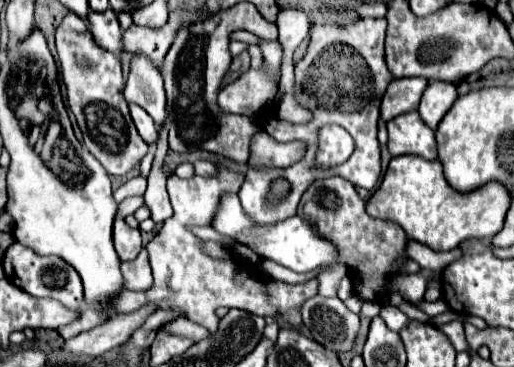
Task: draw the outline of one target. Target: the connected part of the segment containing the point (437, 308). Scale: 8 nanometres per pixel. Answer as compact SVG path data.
M441 298L441 300L437 300L437 302L419 302L419 304L413 304L415 308L419 308L421 312L425 312L427 316L437 316L437 314L441 314L441 312L445 312L445 310L449 310L449 306L445 304L445 300Z

